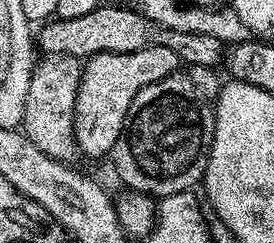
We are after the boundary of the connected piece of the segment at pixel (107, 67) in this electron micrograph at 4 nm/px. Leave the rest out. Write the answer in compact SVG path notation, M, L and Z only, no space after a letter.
M143 48L139 52L107 52L95 54L84 63L81 71L81 83L75 100L73 113L73 135L78 151L89 158L101 158L112 155L115 140L123 128L127 108L131 100L140 92L142 86L155 84L167 76L178 73L179 59L171 48Z

